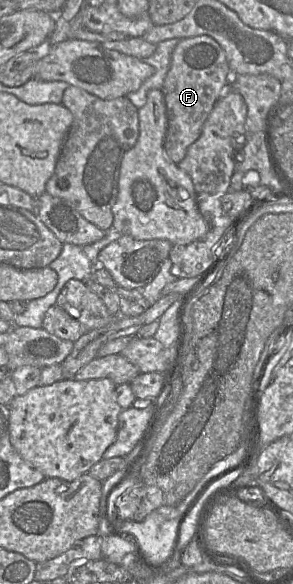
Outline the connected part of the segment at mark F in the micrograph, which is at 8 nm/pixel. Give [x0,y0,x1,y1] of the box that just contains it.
[161,35,231,164]

